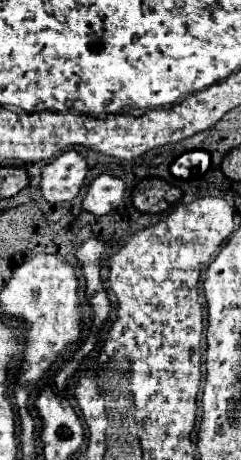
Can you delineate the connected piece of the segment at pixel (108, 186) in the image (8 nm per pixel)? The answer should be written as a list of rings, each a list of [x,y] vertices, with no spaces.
[[[99,175],[87,187],[83,197],[83,211],[93,213],[97,217],[107,215],[111,209],[119,207],[125,195],[125,183],[119,177]]]

